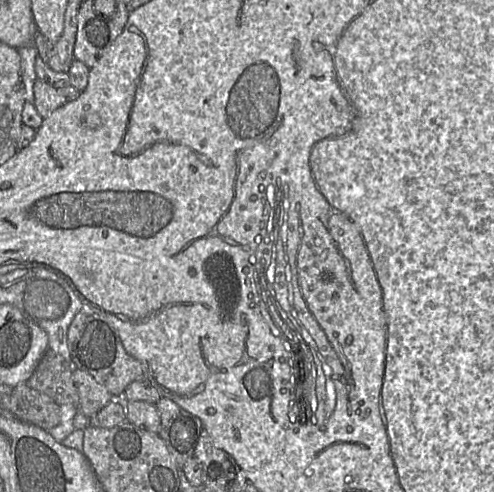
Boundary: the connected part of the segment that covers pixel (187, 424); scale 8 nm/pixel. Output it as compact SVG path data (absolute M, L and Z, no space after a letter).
M161 397L155 406L160 416L158 436L164 441L179 471L194 457L200 436L207 431L198 417L168 398Z

